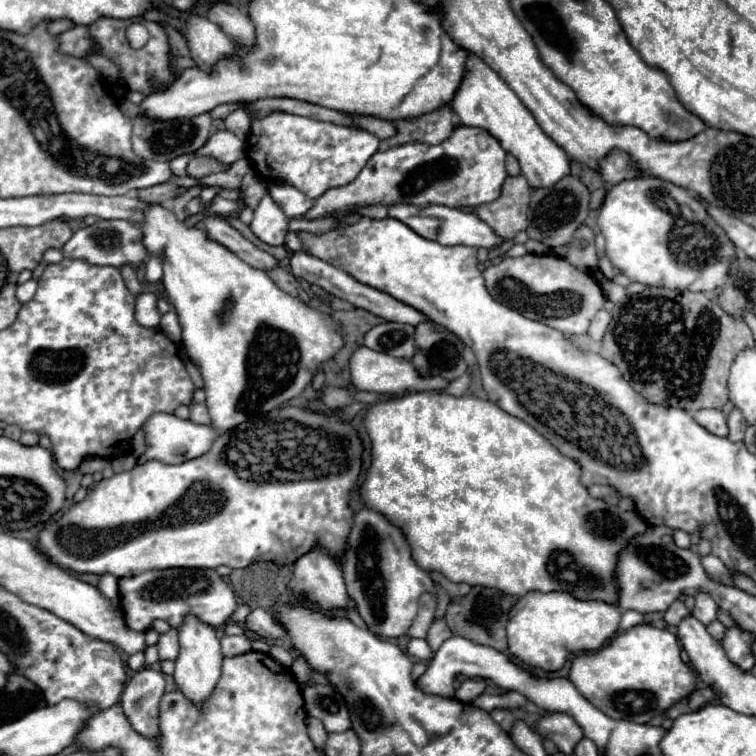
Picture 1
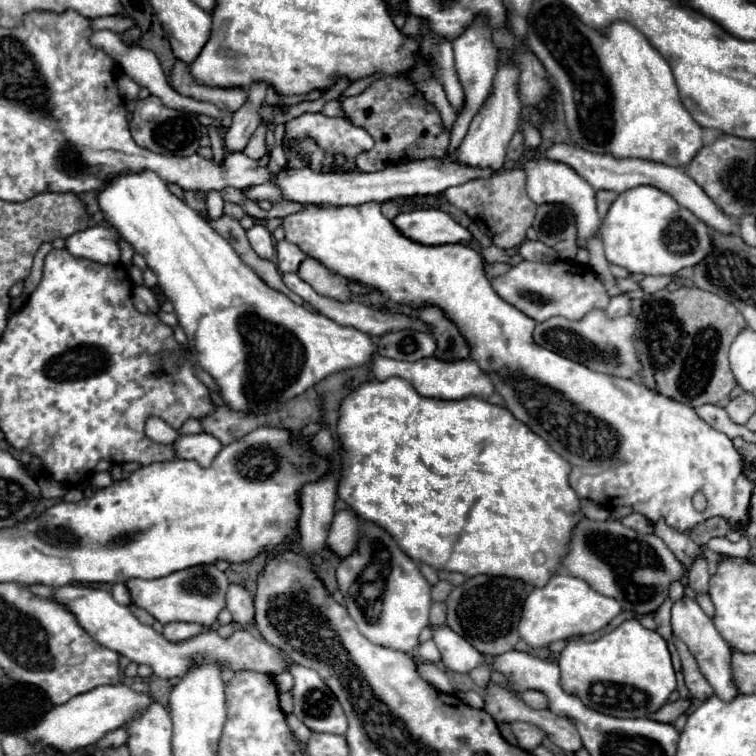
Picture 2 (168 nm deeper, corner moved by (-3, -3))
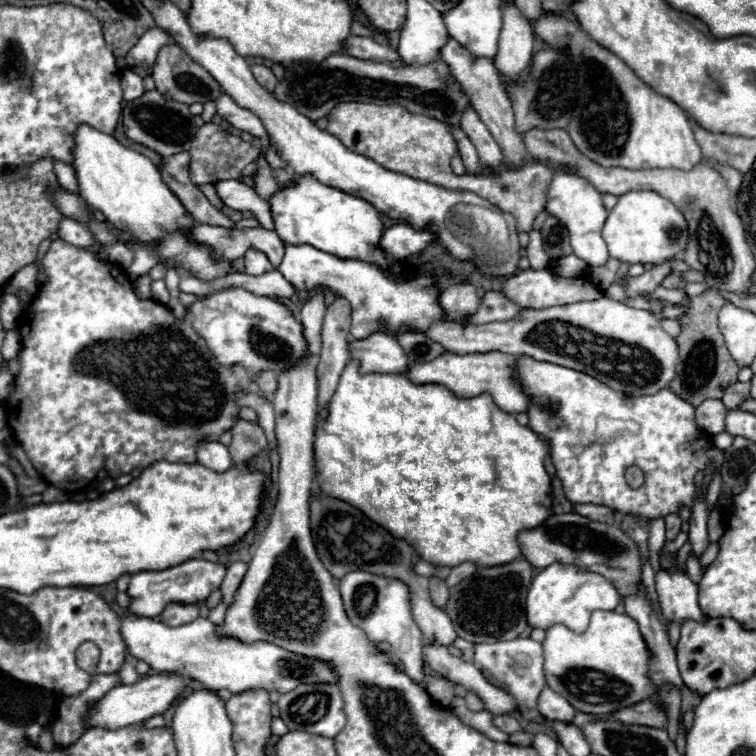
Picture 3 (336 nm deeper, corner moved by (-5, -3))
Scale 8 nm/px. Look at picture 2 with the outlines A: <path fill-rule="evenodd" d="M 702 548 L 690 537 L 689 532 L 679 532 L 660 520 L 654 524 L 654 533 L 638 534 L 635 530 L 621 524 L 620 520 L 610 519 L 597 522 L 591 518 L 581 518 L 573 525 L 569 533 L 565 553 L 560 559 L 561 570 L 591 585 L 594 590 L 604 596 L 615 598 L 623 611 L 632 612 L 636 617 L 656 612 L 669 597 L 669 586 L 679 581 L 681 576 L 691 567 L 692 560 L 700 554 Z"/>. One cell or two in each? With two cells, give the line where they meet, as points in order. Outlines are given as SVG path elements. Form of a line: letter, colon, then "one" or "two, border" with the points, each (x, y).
A: two, border (653, 533), (669, 550), (686, 568)

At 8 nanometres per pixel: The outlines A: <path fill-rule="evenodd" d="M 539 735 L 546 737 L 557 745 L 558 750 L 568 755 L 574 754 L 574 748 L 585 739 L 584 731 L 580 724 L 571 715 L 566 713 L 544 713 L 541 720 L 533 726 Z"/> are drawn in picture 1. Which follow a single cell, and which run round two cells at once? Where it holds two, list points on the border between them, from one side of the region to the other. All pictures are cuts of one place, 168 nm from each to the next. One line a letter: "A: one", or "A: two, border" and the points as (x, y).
A: one

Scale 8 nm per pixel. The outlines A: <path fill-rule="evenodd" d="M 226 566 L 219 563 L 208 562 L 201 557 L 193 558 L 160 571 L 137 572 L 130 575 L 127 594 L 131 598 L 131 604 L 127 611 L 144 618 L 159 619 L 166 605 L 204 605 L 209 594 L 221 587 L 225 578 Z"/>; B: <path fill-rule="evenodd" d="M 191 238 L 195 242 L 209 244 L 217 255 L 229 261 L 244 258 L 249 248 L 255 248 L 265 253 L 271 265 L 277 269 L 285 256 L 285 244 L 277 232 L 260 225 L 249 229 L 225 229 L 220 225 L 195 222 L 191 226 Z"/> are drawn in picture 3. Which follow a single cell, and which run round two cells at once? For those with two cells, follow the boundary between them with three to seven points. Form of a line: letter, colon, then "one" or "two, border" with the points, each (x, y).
A: one
B: one

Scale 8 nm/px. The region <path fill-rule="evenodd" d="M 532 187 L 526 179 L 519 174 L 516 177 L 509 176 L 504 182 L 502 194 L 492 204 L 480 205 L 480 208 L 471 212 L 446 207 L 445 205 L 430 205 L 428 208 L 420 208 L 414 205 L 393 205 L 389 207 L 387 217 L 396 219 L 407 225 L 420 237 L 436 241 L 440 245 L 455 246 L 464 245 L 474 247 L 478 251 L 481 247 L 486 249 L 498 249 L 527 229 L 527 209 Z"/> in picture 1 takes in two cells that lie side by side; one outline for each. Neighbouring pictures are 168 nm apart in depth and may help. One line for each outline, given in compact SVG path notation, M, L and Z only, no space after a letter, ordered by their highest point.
M521 174L509 176L500 197L492 204L480 205L474 212L508 242L527 229L531 191L532 187Z
M393 205L389 207L387 213L387 217L404 223L412 231L418 233L420 237L424 237L424 239L429 239L430 241L436 241L440 245L464 245L474 247L480 251L482 250L481 247L498 249L500 245L506 245L507 243L486 222L482 221L474 211L465 212L460 209L446 207L445 205L430 205L428 208L420 208L414 205Z

